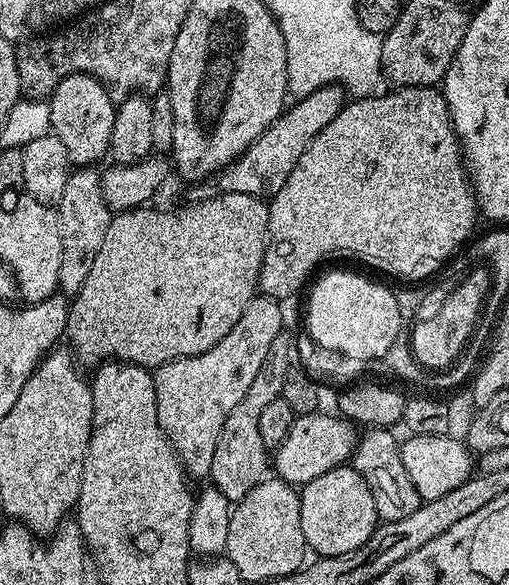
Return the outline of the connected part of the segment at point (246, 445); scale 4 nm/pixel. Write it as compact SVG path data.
M286 339L274 340L271 344L271 352L265 358L257 378L253 378L253 386L249 386L245 398L233 406L229 418L225 418L225 426L221 426L221 438L217 438L217 450L213 454L213 466L211 467L210 483L225 498L237 502L253 490L253 486L260 484L269 476L269 450L265 442L261 442L261 430L258 421L269 406L269 402L280 399L285 386L285 374L293 367L293 360L287 357Z

